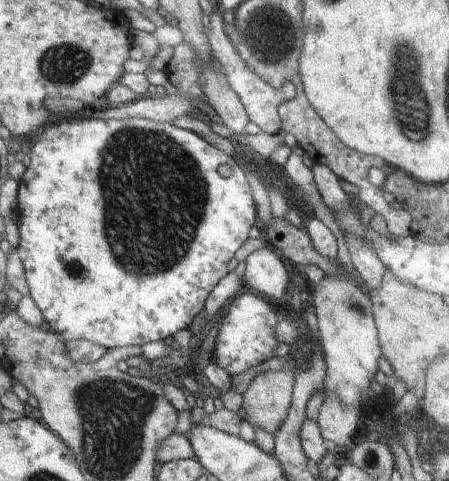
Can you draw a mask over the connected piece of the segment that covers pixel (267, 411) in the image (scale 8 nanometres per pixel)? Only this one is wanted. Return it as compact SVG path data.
M292 367L258 374L244 394L243 405L249 414L247 420L255 429L264 428L277 435L290 415L296 384Z

